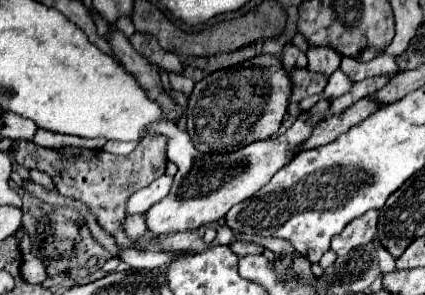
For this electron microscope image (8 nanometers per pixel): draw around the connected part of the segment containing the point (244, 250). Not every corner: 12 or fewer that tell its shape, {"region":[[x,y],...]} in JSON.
{"region":[[240,240],[228,244],[236,256],[262,254],[262,246]]}

